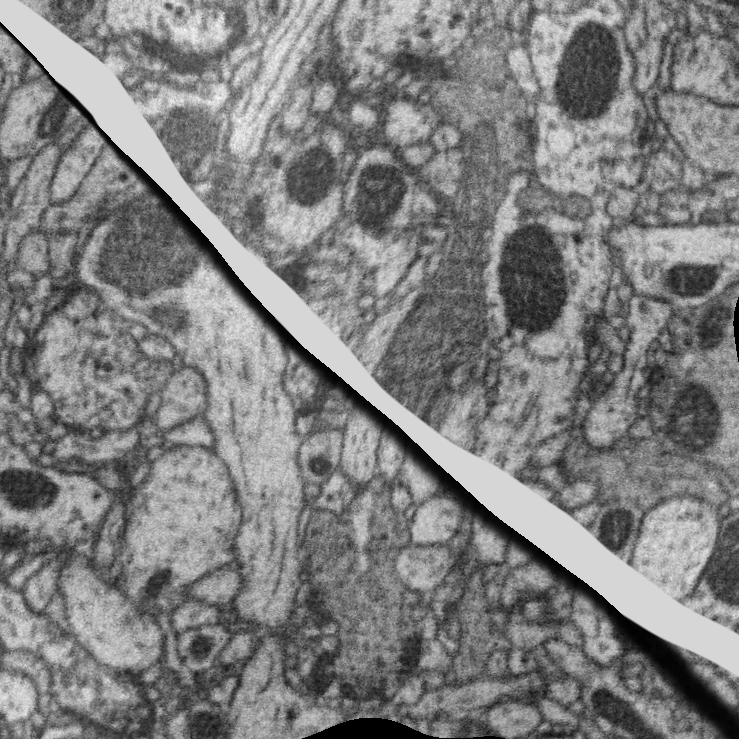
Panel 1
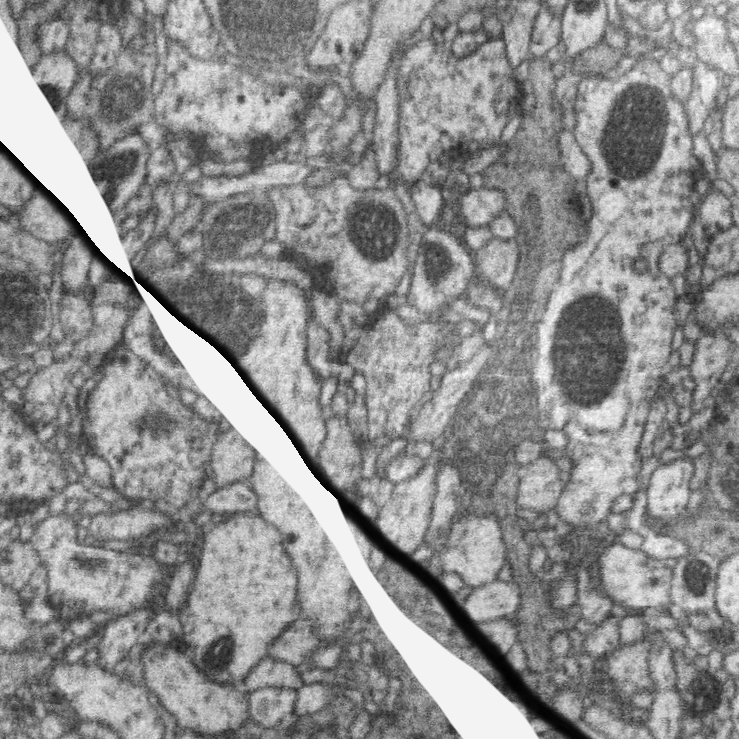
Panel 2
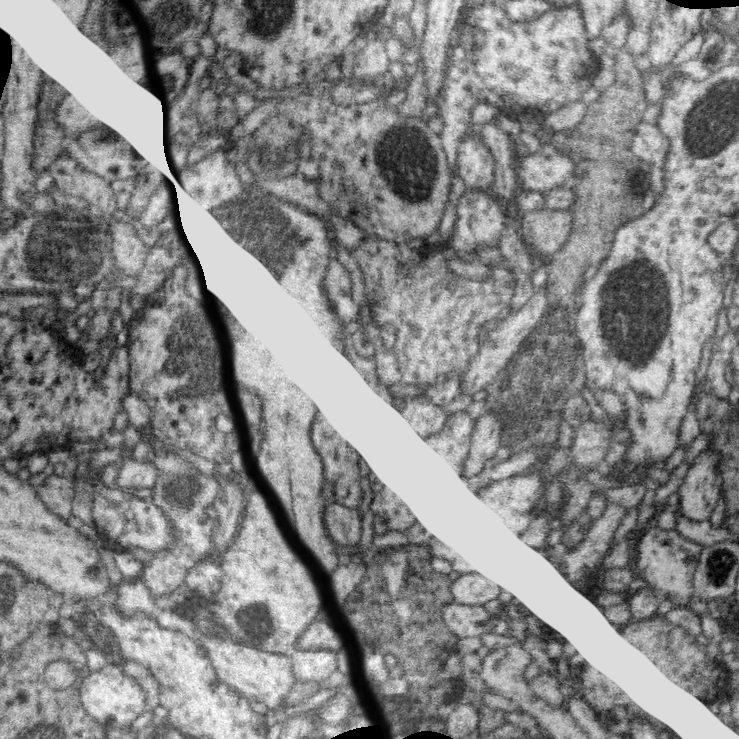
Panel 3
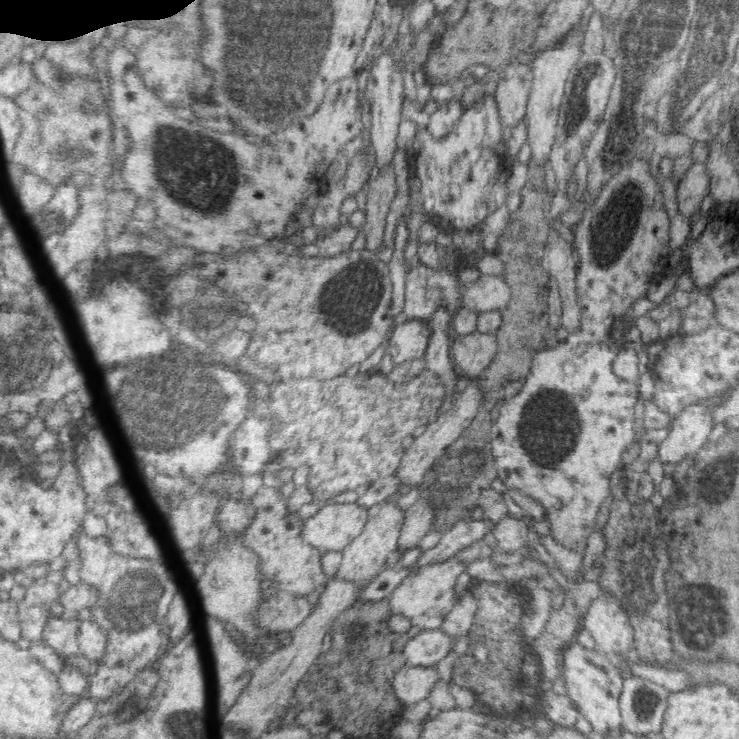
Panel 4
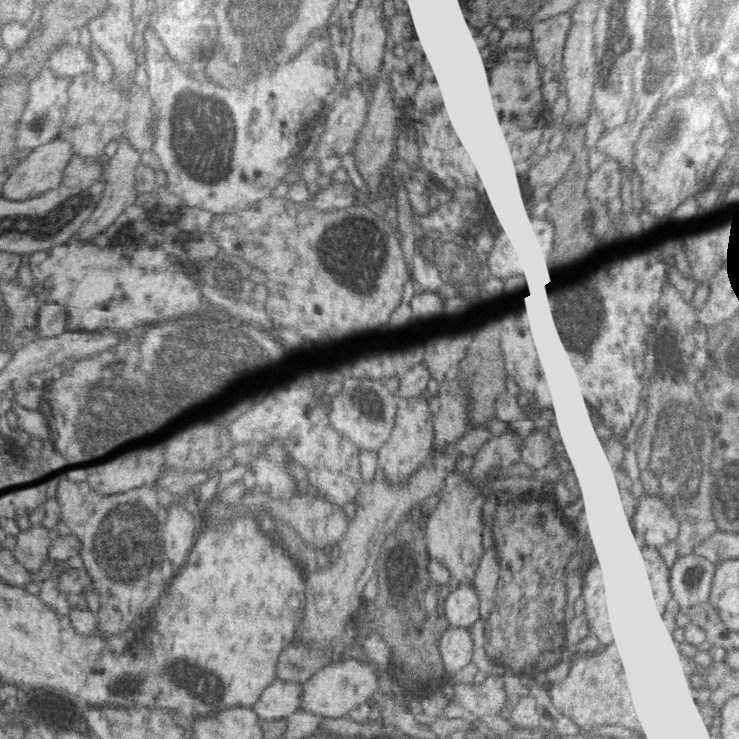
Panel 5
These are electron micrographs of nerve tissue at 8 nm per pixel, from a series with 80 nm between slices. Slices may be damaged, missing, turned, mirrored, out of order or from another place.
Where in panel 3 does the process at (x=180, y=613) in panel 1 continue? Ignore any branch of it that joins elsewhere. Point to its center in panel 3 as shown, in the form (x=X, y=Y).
(x=321, y=636)

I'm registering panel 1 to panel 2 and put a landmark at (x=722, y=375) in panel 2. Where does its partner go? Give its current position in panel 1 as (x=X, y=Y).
(x=663, y=326)

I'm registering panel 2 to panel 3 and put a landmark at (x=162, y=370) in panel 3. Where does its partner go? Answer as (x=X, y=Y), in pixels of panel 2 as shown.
(x=120, y=424)

